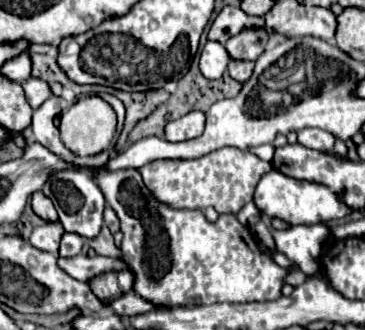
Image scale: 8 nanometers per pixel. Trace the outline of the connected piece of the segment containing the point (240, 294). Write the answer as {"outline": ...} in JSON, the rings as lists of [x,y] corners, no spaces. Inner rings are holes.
{"outline":[[[48,98],[48,102],[44,102],[32,116],[32,132],[36,140],[60,160],[78,170],[92,170],[92,178],[104,194],[106,204],[120,220],[120,232],[124,234],[120,246],[122,258],[134,274],[134,292],[140,298],[152,306],[194,306],[196,296],[204,296],[208,302],[236,304],[280,298],[286,270],[258,246],[252,232],[242,226],[234,214],[220,214],[216,222],[208,222],[202,210],[174,210],[150,194],[136,168],[106,170],[109,154],[105,151],[94,156],[94,160],[72,158],[72,154],[60,146],[60,134],[56,134],[56,118],[64,108],[66,102],[62,98]],[[150,228],[154,228],[154,232]],[[150,240],[158,246],[146,246]],[[164,242],[168,244],[164,246]]]}

